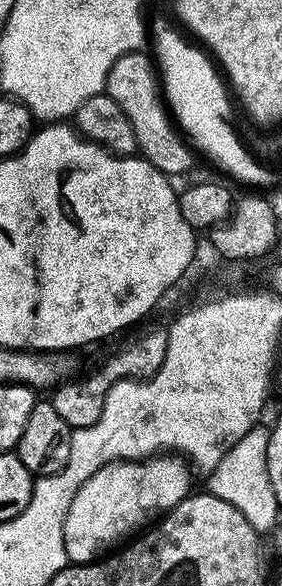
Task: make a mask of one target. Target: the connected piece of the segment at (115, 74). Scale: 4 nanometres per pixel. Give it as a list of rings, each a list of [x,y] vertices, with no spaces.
[[[137,53],[125,54],[119,62],[112,64],[105,93],[111,94],[118,101],[120,108],[134,125],[141,157],[167,176],[186,174],[194,166],[195,151],[188,145],[177,125],[172,124],[171,115],[160,101],[159,75],[152,69],[149,61],[138,62],[138,57]]]

